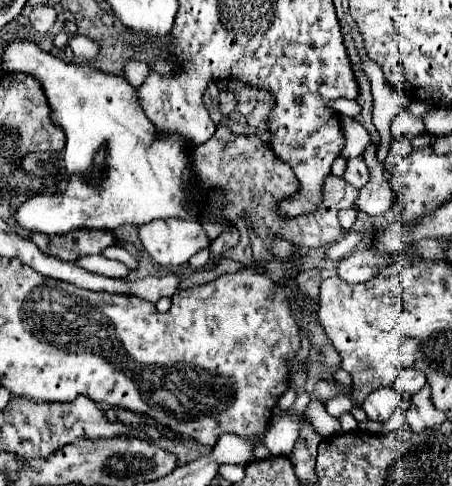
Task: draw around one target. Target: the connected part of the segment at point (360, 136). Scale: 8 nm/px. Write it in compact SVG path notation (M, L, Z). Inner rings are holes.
M347 115L341 117L341 125L343 125L343 137L345 137L345 147L341 155L345 159L363 155L363 149L371 143L369 133L363 129L363 125L357 119L351 119Z

